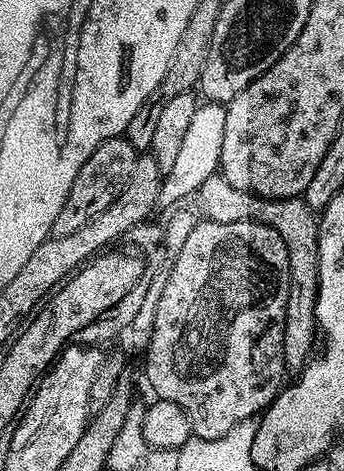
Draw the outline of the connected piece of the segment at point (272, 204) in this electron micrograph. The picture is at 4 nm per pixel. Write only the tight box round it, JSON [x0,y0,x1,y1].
[197,174,318,369]

